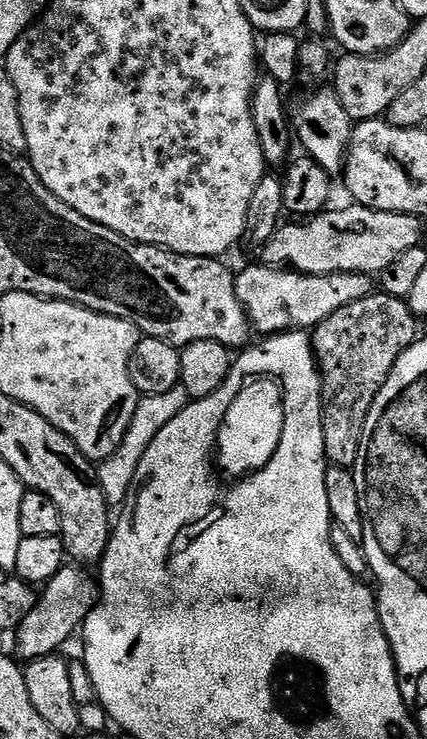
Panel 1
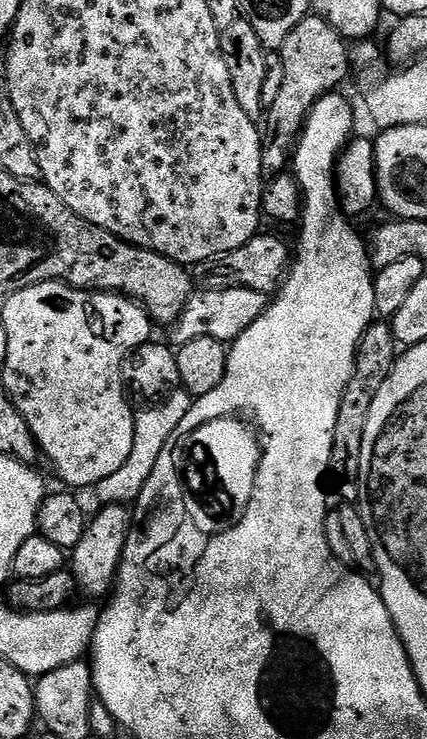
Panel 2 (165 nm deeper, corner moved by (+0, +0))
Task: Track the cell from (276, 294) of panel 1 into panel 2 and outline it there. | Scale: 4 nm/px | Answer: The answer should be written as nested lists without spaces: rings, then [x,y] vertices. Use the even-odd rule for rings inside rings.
[[[208,288],[203,291],[193,291],[192,297],[186,302],[180,317],[167,329],[166,340],[173,349],[179,350],[182,346],[186,346],[186,342],[194,342],[194,338],[214,338],[220,340],[225,346],[231,345],[232,341],[237,340],[242,333],[250,330],[250,326],[254,326],[256,319],[263,316],[265,308],[270,303],[269,297],[265,293],[249,288]]]

